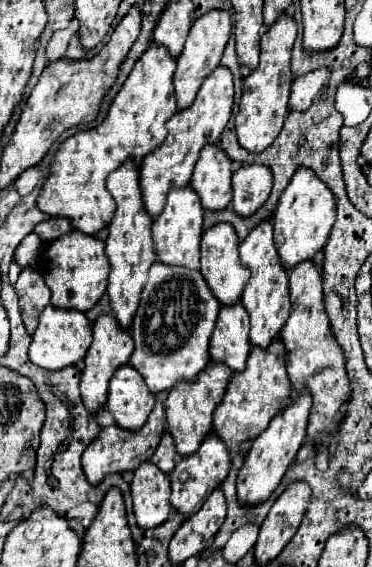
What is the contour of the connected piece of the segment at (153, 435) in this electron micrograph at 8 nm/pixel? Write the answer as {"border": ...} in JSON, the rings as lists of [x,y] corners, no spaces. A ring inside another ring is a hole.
{"border":[[[158,400],[152,414],[148,416],[148,422],[144,424],[144,428],[140,428],[136,432],[124,430],[120,426],[108,426],[108,428],[100,430],[98,438],[82,454],[82,470],[88,478],[88,484],[98,486],[102,482],[102,478],[106,478],[108,474],[122,474],[128,470],[136,470],[142,462],[150,460],[160,444],[164,428],[166,428],[166,410],[164,410],[164,404]]]}

